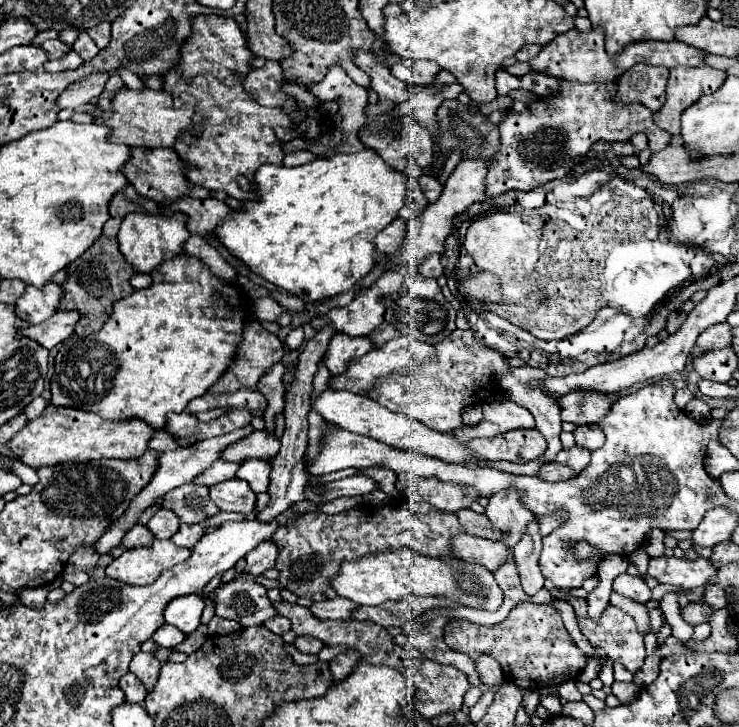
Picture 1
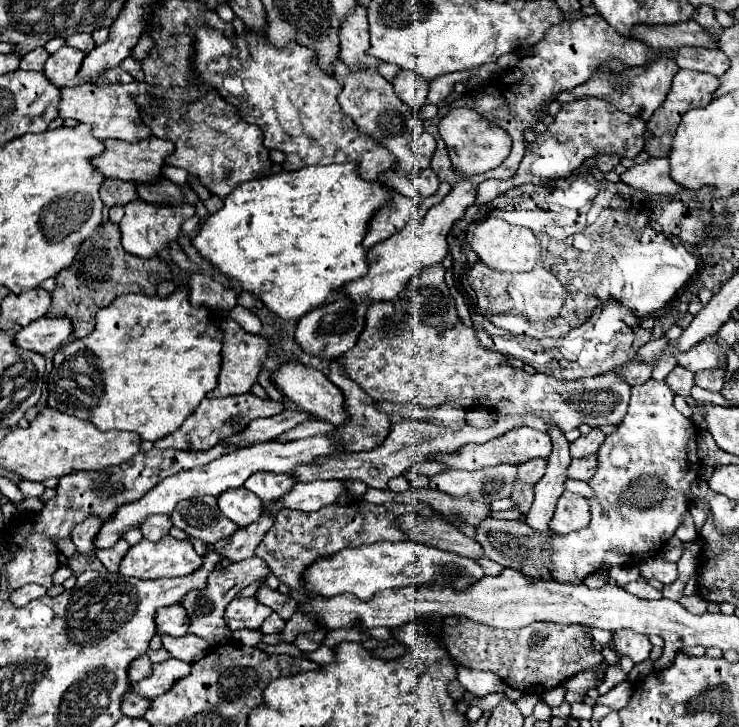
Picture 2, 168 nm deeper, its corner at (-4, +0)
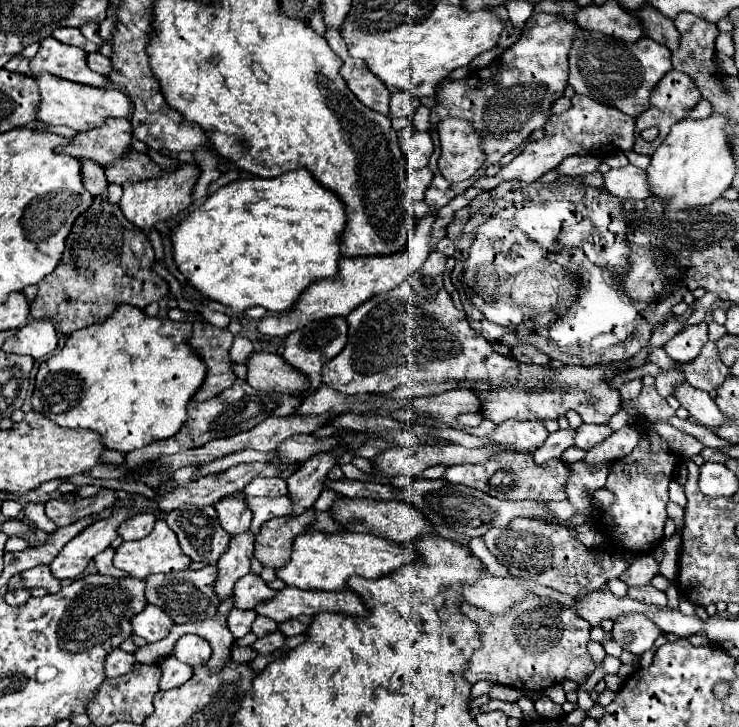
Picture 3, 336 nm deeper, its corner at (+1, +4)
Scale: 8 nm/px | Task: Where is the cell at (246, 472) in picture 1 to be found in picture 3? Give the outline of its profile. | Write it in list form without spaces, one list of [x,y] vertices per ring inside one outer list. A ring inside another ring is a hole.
[[[271,477],[271,479],[253,479],[245,487],[247,495],[263,495],[263,497],[275,497],[275,495],[287,495],[287,483],[281,477]]]

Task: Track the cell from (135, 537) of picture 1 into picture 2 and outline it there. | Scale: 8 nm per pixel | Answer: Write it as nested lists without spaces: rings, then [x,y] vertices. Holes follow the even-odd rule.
[[[118,539],[114,547],[110,549],[98,549],[96,551],[96,557],[102,561],[102,565],[110,571],[110,573],[116,573],[118,571],[118,565],[122,561],[122,557],[126,555],[126,551],[130,549],[128,541],[126,539]]]

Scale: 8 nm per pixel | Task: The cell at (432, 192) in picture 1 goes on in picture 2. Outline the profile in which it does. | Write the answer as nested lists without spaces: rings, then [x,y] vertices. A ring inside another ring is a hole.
[[[432,169],[414,171],[414,173],[410,175],[410,179],[412,179],[412,183],[416,185],[416,189],[418,189],[424,197],[434,195],[436,189],[438,189],[438,185],[440,185],[440,181],[438,181],[438,177],[436,177],[436,173],[434,173]]]

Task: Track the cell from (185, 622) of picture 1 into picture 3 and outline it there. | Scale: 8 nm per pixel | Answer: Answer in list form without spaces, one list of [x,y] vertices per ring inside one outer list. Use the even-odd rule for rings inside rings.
[[[147,605],[131,621],[133,635],[143,637],[147,643],[155,643],[155,641],[161,641],[163,637],[167,637],[171,625],[173,625],[171,617],[155,605]]]

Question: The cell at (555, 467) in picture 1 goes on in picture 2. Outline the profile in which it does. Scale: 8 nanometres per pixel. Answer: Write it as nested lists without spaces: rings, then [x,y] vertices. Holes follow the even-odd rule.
[[[588,455],[588,457],[582,457],[582,459],[572,459],[572,463],[568,465],[568,479],[582,479],[582,481],[588,481],[594,471],[596,471],[596,455]]]

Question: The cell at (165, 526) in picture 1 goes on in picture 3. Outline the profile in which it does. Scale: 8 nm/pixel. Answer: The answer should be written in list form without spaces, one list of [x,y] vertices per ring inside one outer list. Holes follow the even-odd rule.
[[[147,513],[147,515],[137,515],[137,517],[131,517],[127,521],[123,521],[119,525],[119,537],[123,537],[123,541],[137,541],[137,539],[143,539],[147,537],[151,531],[153,531],[153,525],[155,525],[157,517]]]

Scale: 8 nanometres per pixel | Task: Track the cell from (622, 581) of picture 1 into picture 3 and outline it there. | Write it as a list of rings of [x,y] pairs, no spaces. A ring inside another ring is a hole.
[[[645,585],[639,589],[629,589],[629,593],[633,599],[643,599],[643,603],[655,603],[655,607],[665,607],[667,605],[667,595],[659,589],[655,589],[653,585]]]

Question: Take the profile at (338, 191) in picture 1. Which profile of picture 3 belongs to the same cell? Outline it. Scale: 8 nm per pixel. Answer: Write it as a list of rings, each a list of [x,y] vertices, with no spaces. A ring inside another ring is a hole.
[[[307,169],[283,173],[275,179],[237,179],[187,215],[173,231],[173,259],[195,291],[203,297],[245,313],[251,307],[265,307],[271,313],[289,311],[299,295],[315,281],[337,273],[339,235],[345,225],[345,207],[329,189],[321,187]]]

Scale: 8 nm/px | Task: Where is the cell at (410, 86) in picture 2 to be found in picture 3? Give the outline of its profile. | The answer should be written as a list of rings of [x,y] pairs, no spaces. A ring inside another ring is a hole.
[[[397,91],[391,95],[391,103],[389,103],[389,117],[407,117],[407,119],[413,119],[417,107],[419,107],[419,101],[413,99],[409,93],[405,91]]]

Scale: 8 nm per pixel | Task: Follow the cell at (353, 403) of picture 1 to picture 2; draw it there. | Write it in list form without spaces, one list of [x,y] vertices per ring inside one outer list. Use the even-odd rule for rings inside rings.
[[[288,363],[274,373],[274,383],[290,401],[294,401],[302,411],[310,413],[312,417],[328,421],[334,427],[344,427],[344,423],[348,423],[348,413],[344,411],[344,395],[336,385],[330,383],[330,379],[322,371],[306,367],[302,363]]]

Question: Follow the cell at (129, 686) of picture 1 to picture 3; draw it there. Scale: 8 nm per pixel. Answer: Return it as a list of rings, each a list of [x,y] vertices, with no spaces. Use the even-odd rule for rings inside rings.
[[[169,655],[161,661],[161,683],[159,687],[161,689],[173,689],[173,687],[179,687],[183,683],[187,683],[193,675],[193,667],[191,665],[185,665],[185,663],[179,663],[177,657]]]

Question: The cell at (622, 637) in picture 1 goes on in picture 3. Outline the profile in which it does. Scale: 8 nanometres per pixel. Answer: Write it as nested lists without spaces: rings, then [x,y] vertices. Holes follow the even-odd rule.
[[[623,615],[623,619],[615,619],[613,639],[633,655],[641,655],[655,645],[655,639],[663,635],[651,619],[643,619],[643,615]]]

